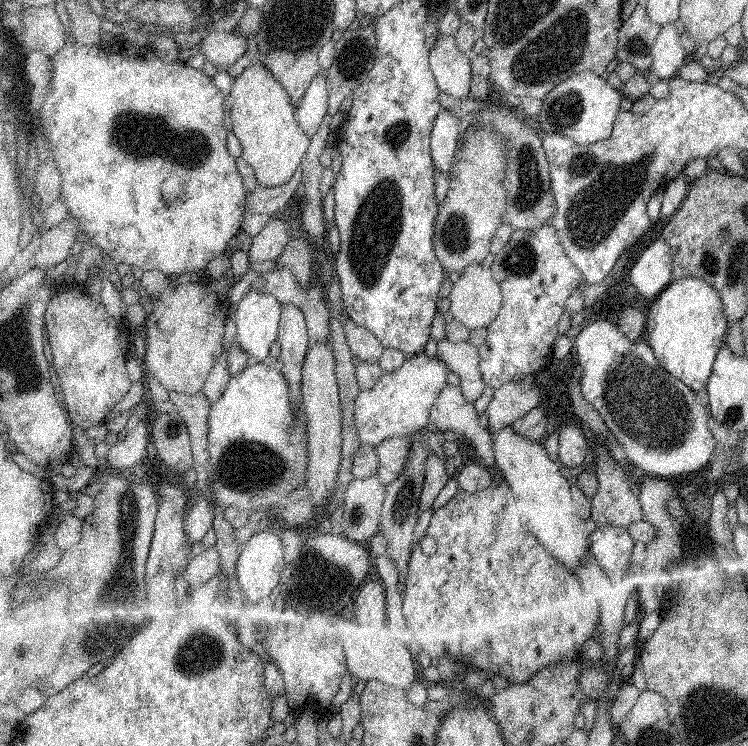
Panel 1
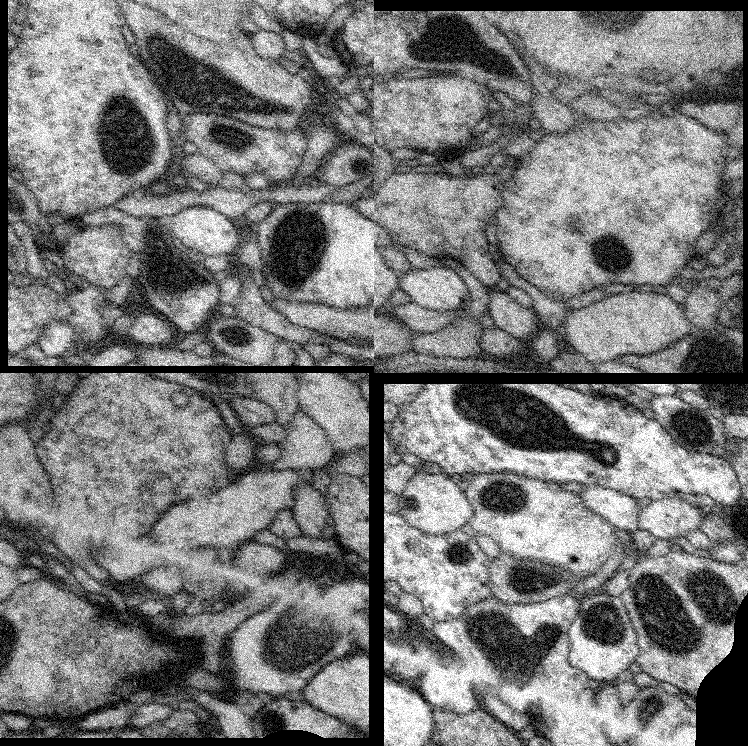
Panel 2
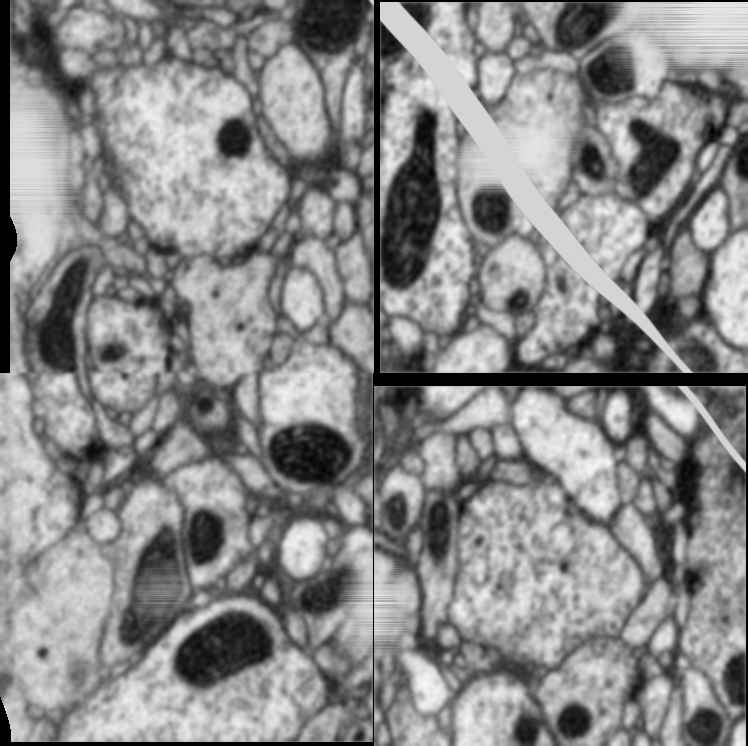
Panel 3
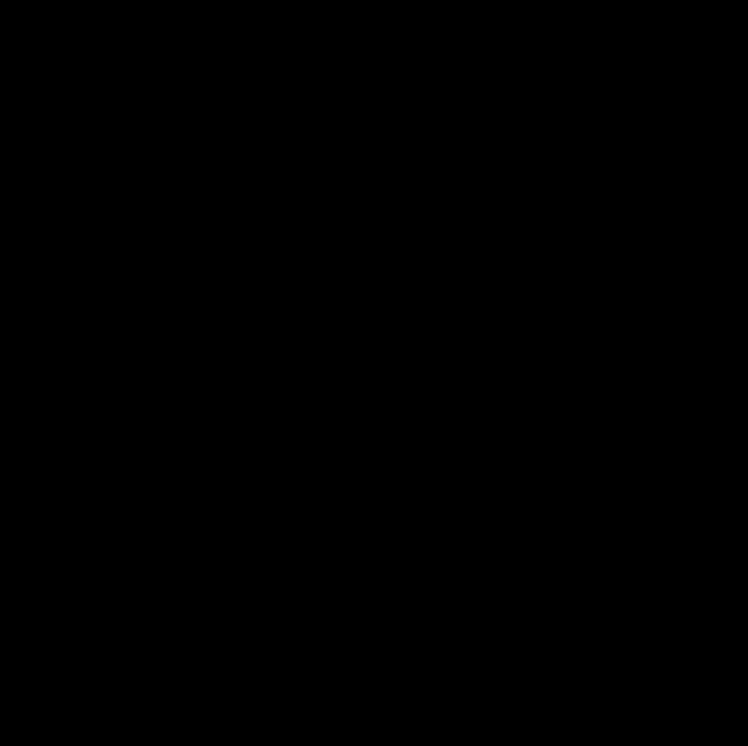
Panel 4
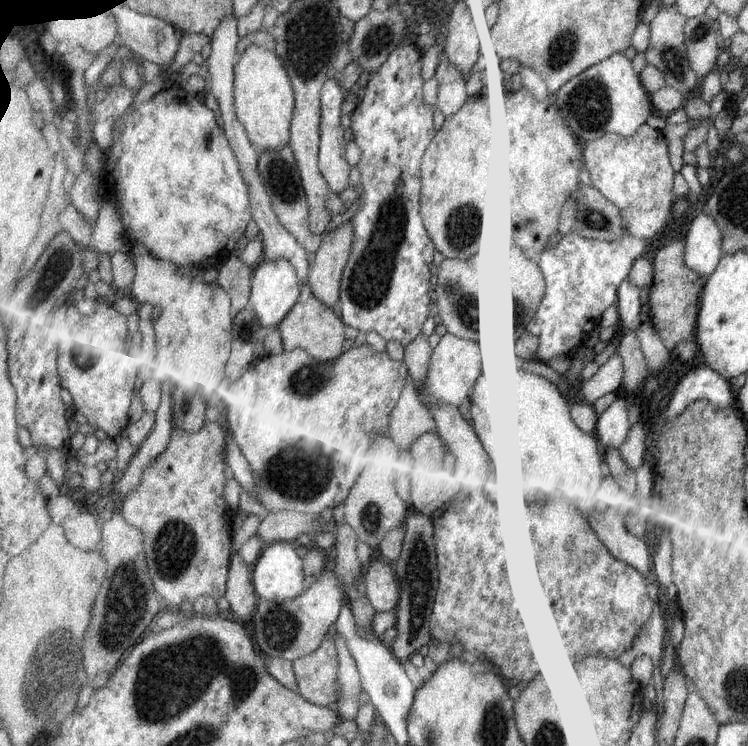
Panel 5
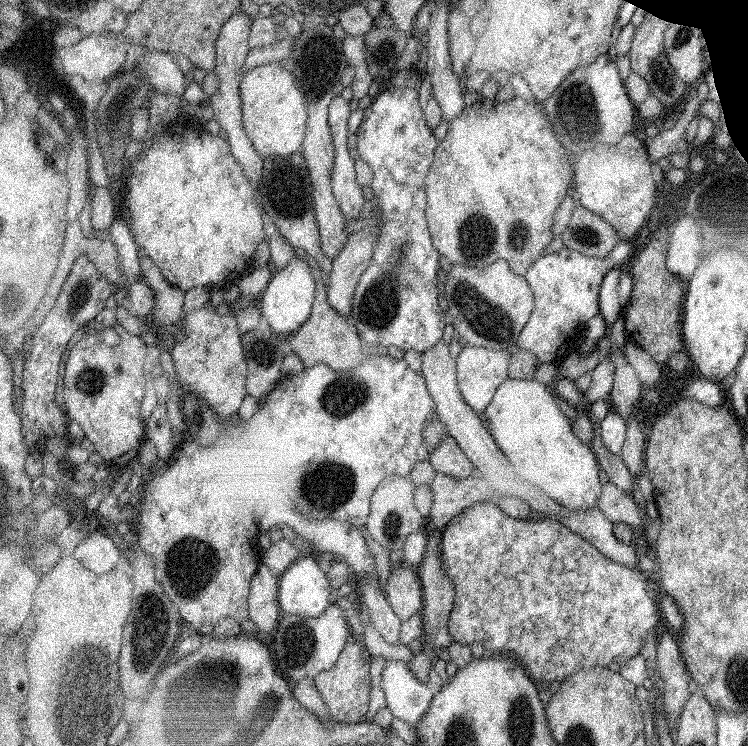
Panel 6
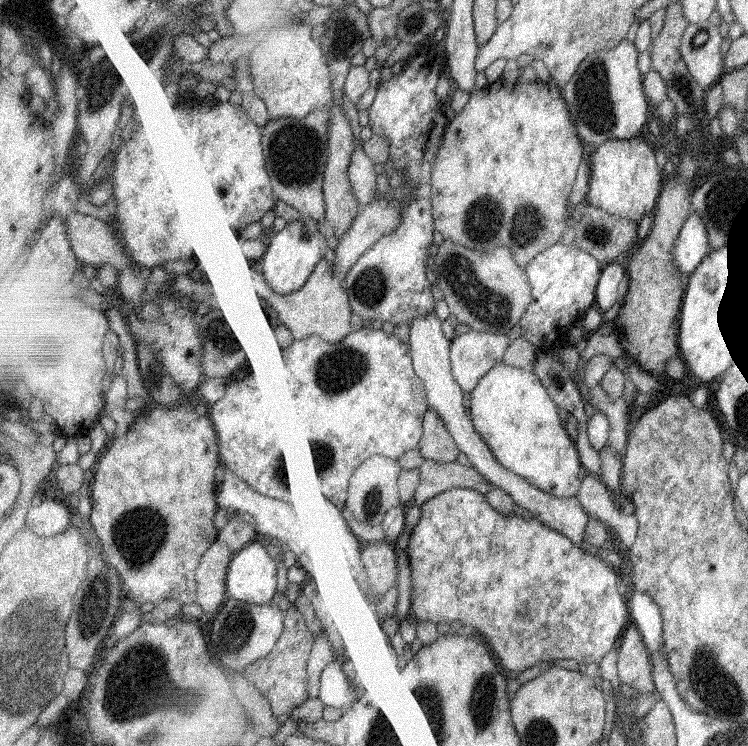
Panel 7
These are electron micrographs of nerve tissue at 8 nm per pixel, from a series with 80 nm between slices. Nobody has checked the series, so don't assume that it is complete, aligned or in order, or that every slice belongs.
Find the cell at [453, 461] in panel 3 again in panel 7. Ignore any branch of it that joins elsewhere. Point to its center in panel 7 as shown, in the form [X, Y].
[437, 477]

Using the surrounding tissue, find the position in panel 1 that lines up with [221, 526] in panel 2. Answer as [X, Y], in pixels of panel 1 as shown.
[554, 485]

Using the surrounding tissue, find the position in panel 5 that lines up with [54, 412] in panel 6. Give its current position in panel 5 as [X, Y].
[49, 384]

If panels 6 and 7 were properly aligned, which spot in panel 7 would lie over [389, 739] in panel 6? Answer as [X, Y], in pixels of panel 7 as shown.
[316, 731]

